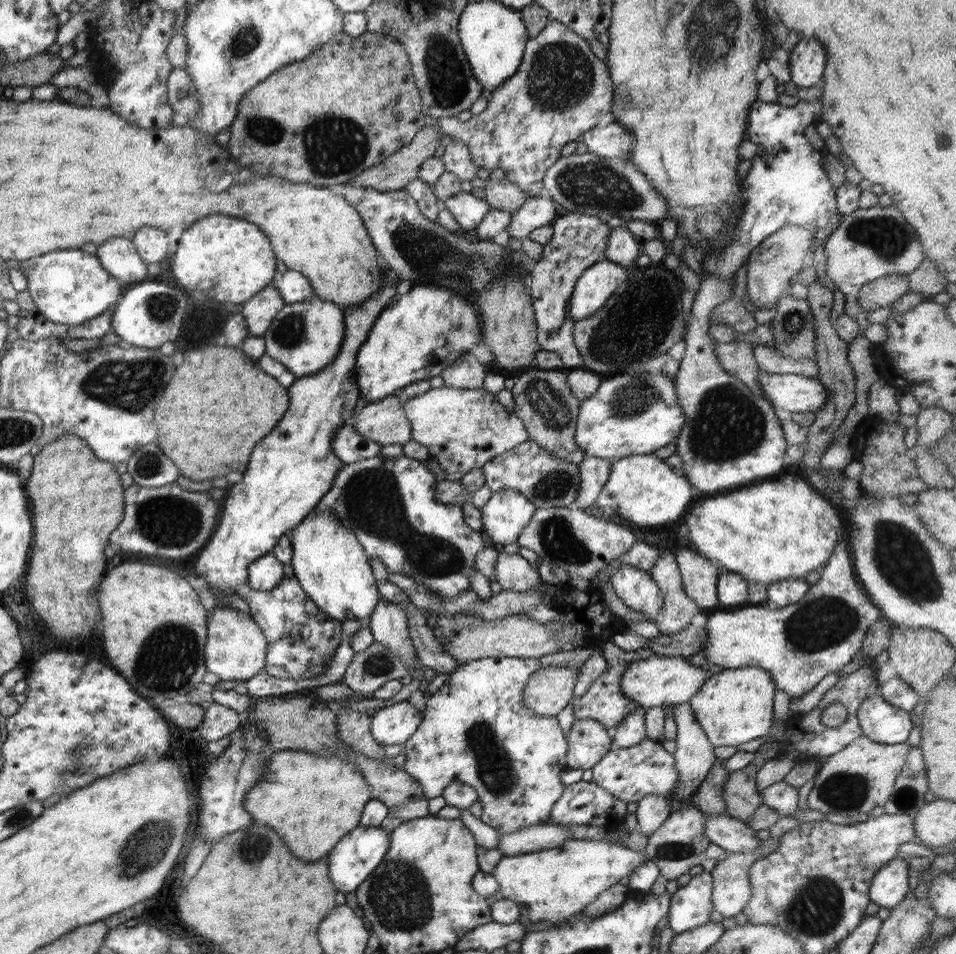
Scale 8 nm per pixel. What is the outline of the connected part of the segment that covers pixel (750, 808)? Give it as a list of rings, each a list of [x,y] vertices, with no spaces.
[[[764,745],[757,750],[757,757],[752,759],[744,768],[729,773],[723,788],[727,813],[730,816],[747,822],[760,804],[763,804],[755,776],[766,764]]]

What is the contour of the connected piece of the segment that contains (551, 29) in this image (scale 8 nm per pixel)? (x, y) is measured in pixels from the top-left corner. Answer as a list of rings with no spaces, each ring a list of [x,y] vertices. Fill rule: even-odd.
[[[550,20],[550,23],[546,25],[544,30],[532,38],[532,40],[526,41],[525,52],[522,58],[523,62],[520,64],[518,70],[514,73],[514,76],[511,76],[505,83],[502,83],[497,89],[494,89],[488,99],[486,109],[478,114],[471,115],[470,119],[467,121],[458,120],[457,117],[443,117],[440,120],[435,120],[434,124],[438,128],[440,134],[444,136],[449,136],[452,139],[459,140],[463,142],[470,151],[473,161],[479,166],[479,168],[485,168],[486,171],[493,171],[496,168],[503,168],[506,172],[506,178],[517,184],[528,197],[536,197],[544,194],[543,188],[543,176],[546,174],[546,171],[561,157],[562,149],[572,141],[580,140],[580,138],[586,133],[595,128],[601,123],[608,119],[610,115],[610,108],[613,103],[615,86],[611,81],[610,72],[608,66],[600,58],[597,58],[594,55],[590,48],[590,43],[582,36],[578,35],[576,32],[567,28],[564,24]]]

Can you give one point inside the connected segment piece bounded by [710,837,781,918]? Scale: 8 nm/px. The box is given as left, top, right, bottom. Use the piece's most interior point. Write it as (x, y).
(731, 891)

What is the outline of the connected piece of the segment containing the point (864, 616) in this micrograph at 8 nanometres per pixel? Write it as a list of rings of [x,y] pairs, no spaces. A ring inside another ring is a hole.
[[[846,536],[838,541],[833,555],[822,570],[821,579],[810,585],[804,598],[784,609],[769,606],[746,606],[732,612],[712,612],[705,625],[707,637],[703,644],[704,656],[709,665],[726,669],[760,667],[770,673],[776,688],[792,698],[810,692],[826,674],[837,672],[852,660],[862,649],[868,629],[880,618],[880,610],[872,604],[870,597],[859,582]]]

